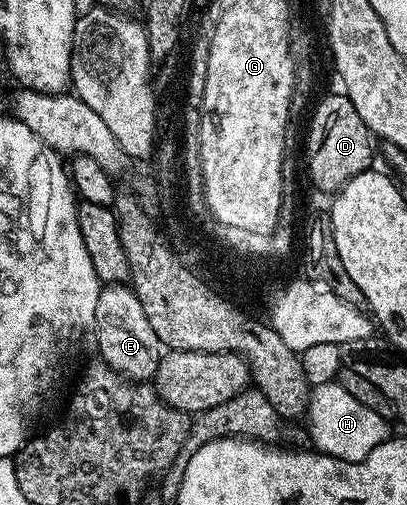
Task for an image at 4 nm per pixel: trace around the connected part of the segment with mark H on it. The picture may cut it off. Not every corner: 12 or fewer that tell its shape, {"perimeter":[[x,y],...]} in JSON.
{"perimeter":[[337,383],[313,386],[313,448],[363,461],[387,418]]}

